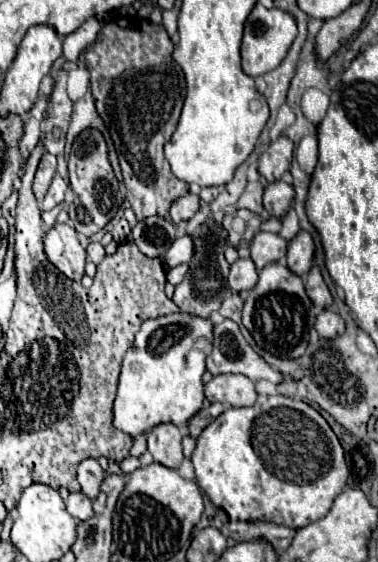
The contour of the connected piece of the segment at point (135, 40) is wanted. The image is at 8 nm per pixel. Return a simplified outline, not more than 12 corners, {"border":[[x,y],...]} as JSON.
{"border":[[120,18],[84,54],[138,220],[188,194],[162,152],[184,104],[164,26]]}

